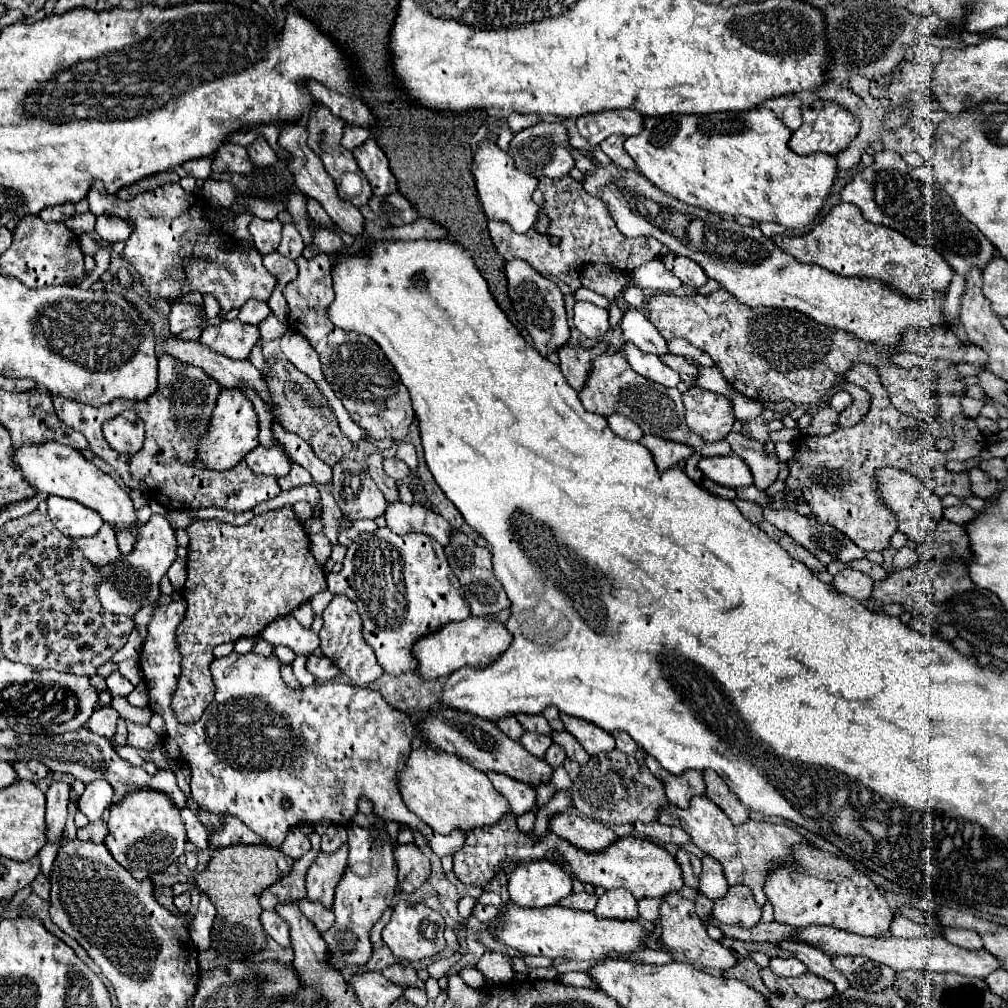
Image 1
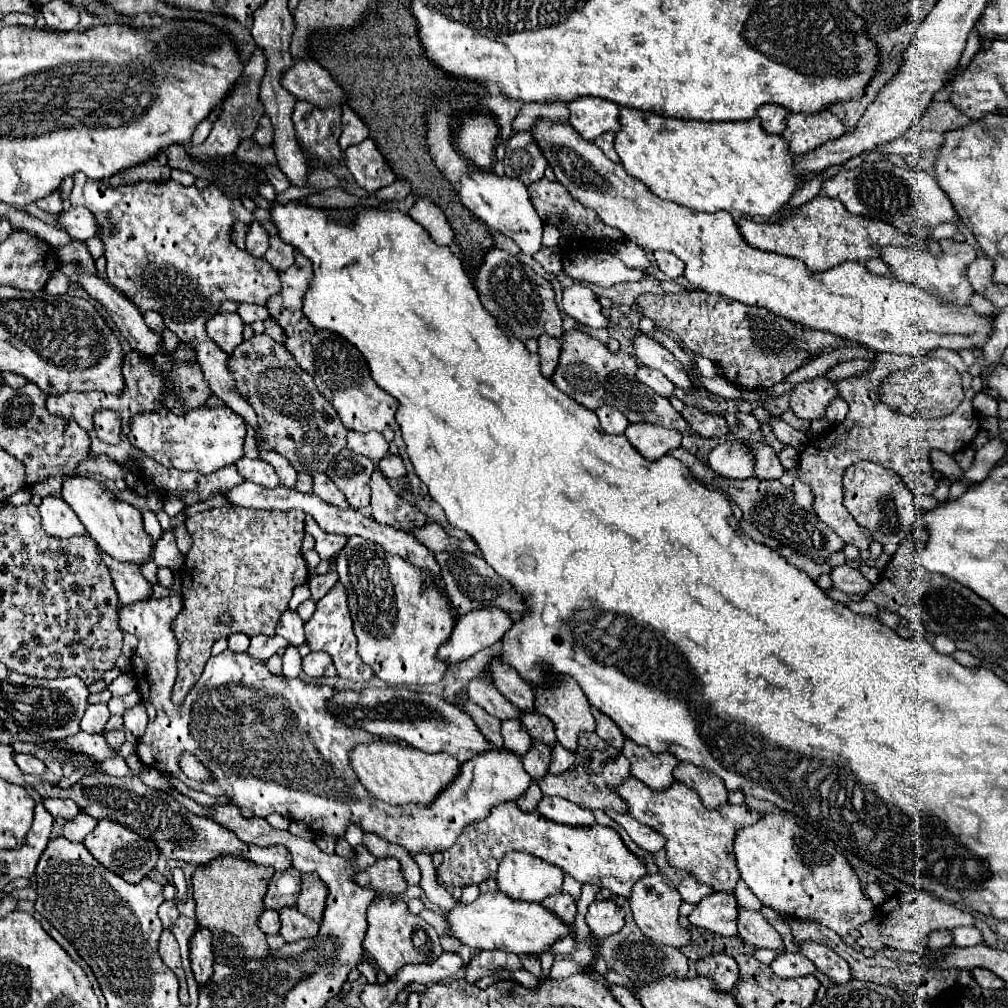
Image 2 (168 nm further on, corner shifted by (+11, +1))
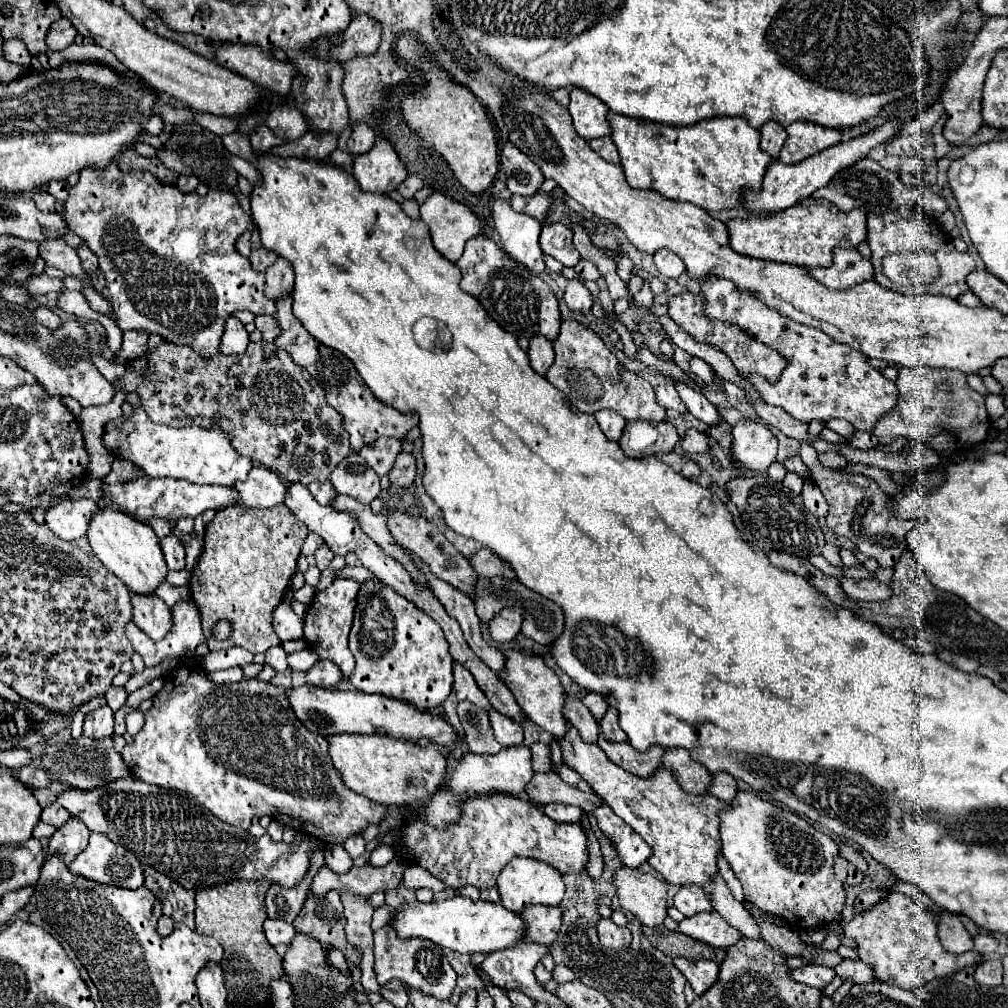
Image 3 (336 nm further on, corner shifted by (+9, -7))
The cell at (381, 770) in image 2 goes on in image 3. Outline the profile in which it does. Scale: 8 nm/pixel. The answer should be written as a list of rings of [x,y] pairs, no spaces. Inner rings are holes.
[[[341,734],[329,738],[329,754],[343,782],[357,794],[385,806],[411,806],[429,798],[447,774],[447,758],[437,746],[419,746],[387,736]]]

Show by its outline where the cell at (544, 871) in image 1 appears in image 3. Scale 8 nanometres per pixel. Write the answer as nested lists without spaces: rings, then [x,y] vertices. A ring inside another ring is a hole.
[[[513,858],[501,870],[501,874],[497,878],[497,890],[501,894],[501,902],[507,910],[523,912],[527,906],[533,906],[533,904],[557,906],[563,900],[565,884],[563,884],[563,876],[553,866],[547,866],[545,862],[537,862],[531,858]]]

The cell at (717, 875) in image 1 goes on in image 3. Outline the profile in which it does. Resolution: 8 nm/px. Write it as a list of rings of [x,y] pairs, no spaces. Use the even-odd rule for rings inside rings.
[[[697,884],[683,886],[683,888],[675,894],[675,908],[677,908],[683,916],[693,916],[693,914],[697,914],[697,912],[709,912],[709,910],[713,910],[713,906],[711,906],[711,902],[707,900],[703,888],[697,886]]]

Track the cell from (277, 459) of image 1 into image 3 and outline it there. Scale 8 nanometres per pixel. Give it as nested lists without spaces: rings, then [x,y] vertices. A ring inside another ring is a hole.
[[[253,466],[247,480],[237,482],[235,486],[241,494],[241,504],[247,508],[273,508],[283,502],[287,490],[287,484],[283,484],[275,472],[263,466]]]

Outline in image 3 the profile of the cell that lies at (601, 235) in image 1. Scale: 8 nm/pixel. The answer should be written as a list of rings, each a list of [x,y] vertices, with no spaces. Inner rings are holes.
[[[559,186],[555,190],[551,190],[551,192],[537,192],[535,196],[529,196],[529,198],[513,196],[511,198],[511,206],[517,212],[527,212],[535,220],[545,222],[545,218],[549,214],[549,208],[551,208],[551,204],[555,200],[565,200],[565,194],[563,194],[563,190]]]

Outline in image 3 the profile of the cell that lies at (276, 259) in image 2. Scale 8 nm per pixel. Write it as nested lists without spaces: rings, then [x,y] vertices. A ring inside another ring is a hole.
[[[277,258],[265,272],[265,294],[273,300],[277,300],[279,296],[285,296],[295,280],[295,272],[293,272],[293,264],[287,262],[285,258]]]

